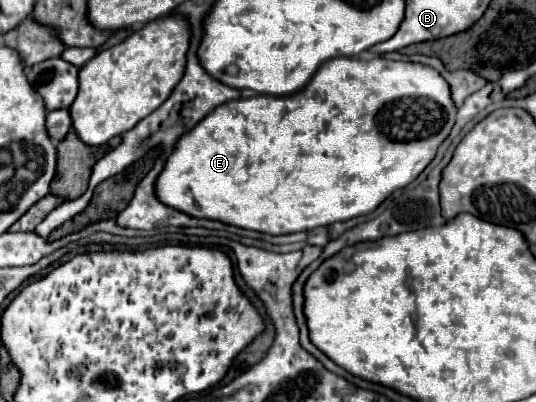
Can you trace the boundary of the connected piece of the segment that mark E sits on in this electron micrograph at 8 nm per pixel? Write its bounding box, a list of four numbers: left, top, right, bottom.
[157,51,455,235]

